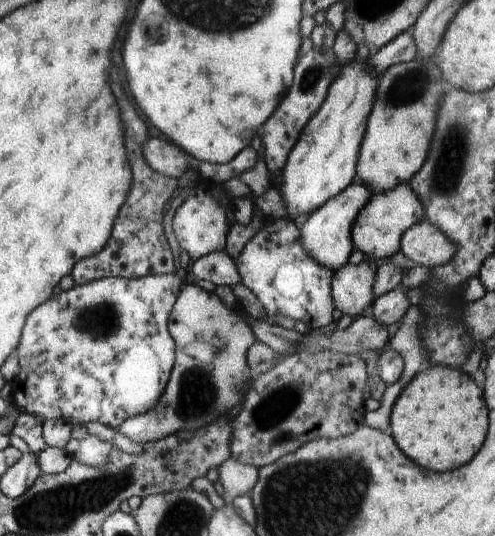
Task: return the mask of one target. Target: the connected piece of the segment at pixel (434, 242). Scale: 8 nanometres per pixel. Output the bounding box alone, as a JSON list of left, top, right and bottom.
[400,220,455,268]

